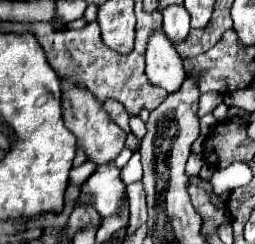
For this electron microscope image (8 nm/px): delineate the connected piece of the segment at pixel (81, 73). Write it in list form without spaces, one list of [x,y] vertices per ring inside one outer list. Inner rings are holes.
[[[30,22],[26,30],[18,28],[16,32],[18,34],[32,32],[36,36],[36,40],[40,42],[40,46],[48,56],[48,62],[52,64],[52,68],[58,72],[60,78],[66,72],[68,76],[64,76],[64,80],[72,80],[78,88],[88,88],[100,102],[104,102],[106,98],[122,102],[128,108],[128,114],[138,114],[142,106],[154,110],[168,95],[164,89],[148,84],[144,72],[144,46],[146,46],[144,38],[142,42],[138,40],[132,52],[122,55],[110,50],[102,42],[98,22],[90,22],[80,30],[66,30],[66,28],[54,30],[48,22]]]

